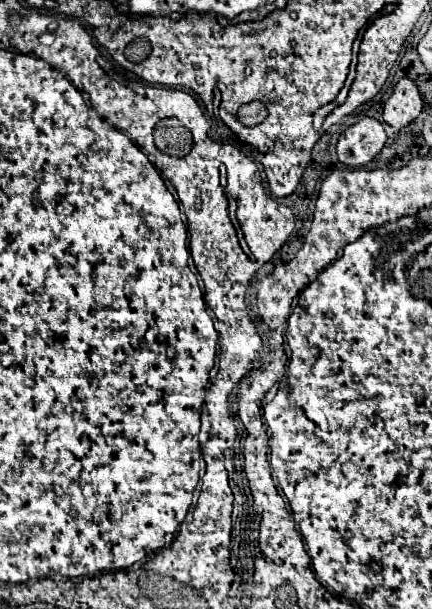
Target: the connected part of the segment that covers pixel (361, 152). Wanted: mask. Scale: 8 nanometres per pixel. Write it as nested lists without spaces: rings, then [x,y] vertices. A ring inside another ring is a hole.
[[[364,117],[340,135],[336,147],[338,159],[346,167],[362,167],[380,153],[384,143],[384,125],[374,117]]]

